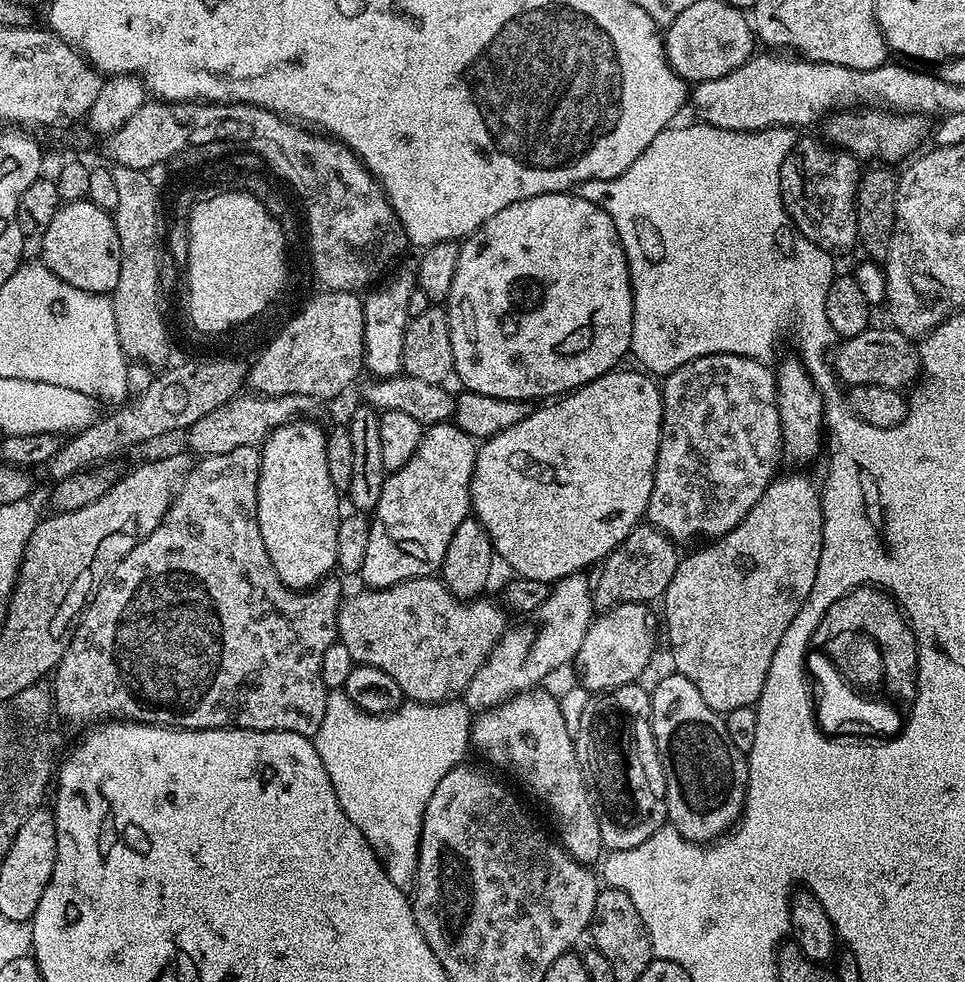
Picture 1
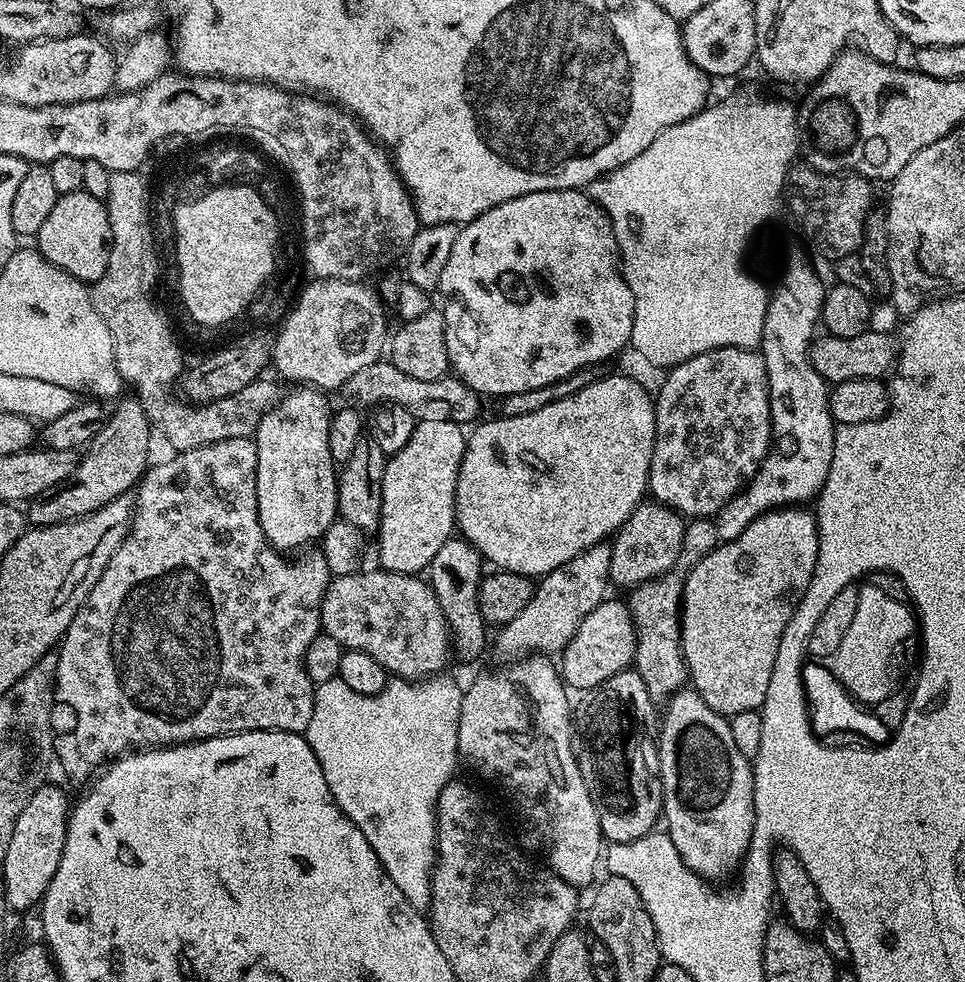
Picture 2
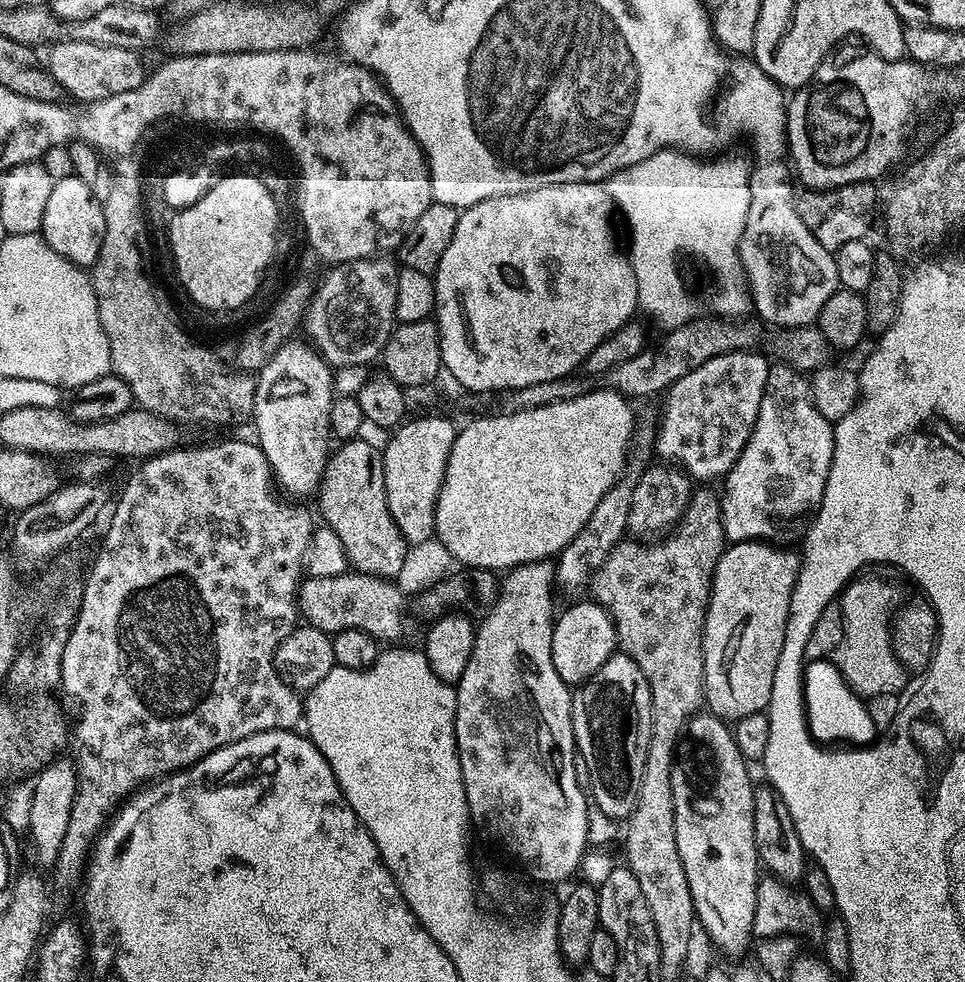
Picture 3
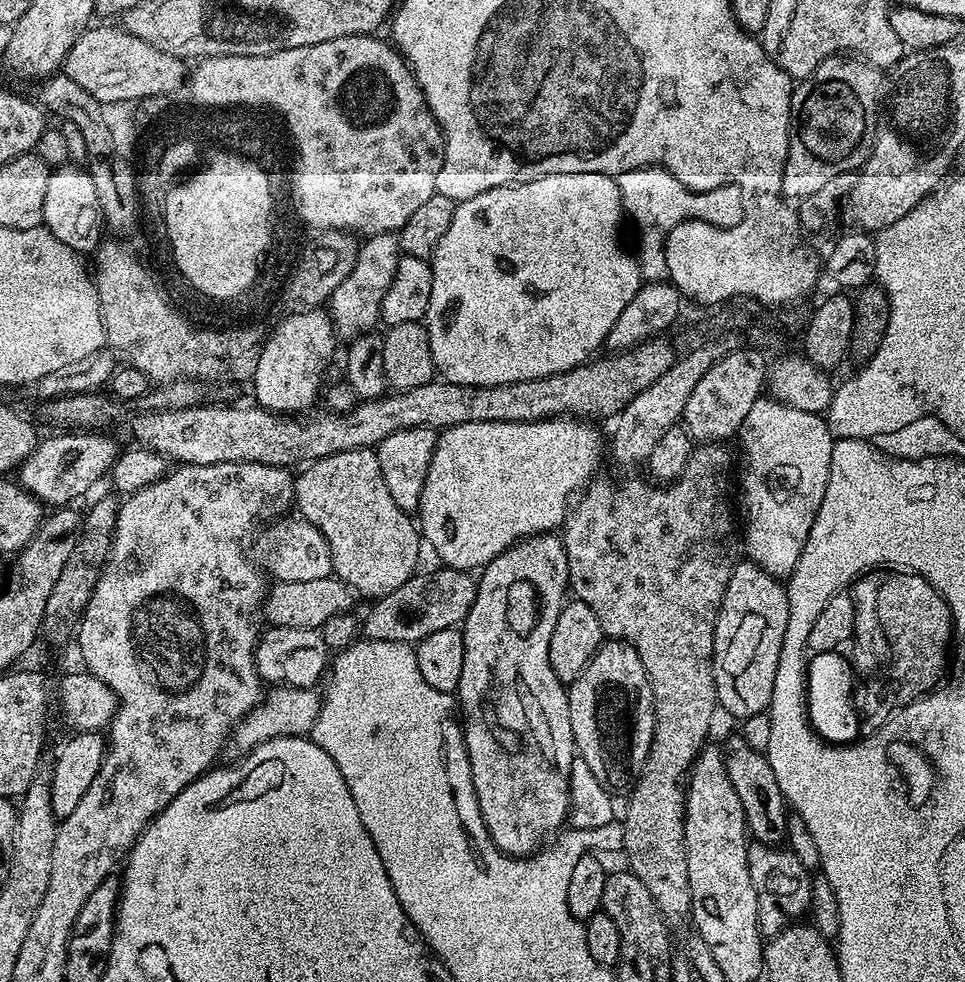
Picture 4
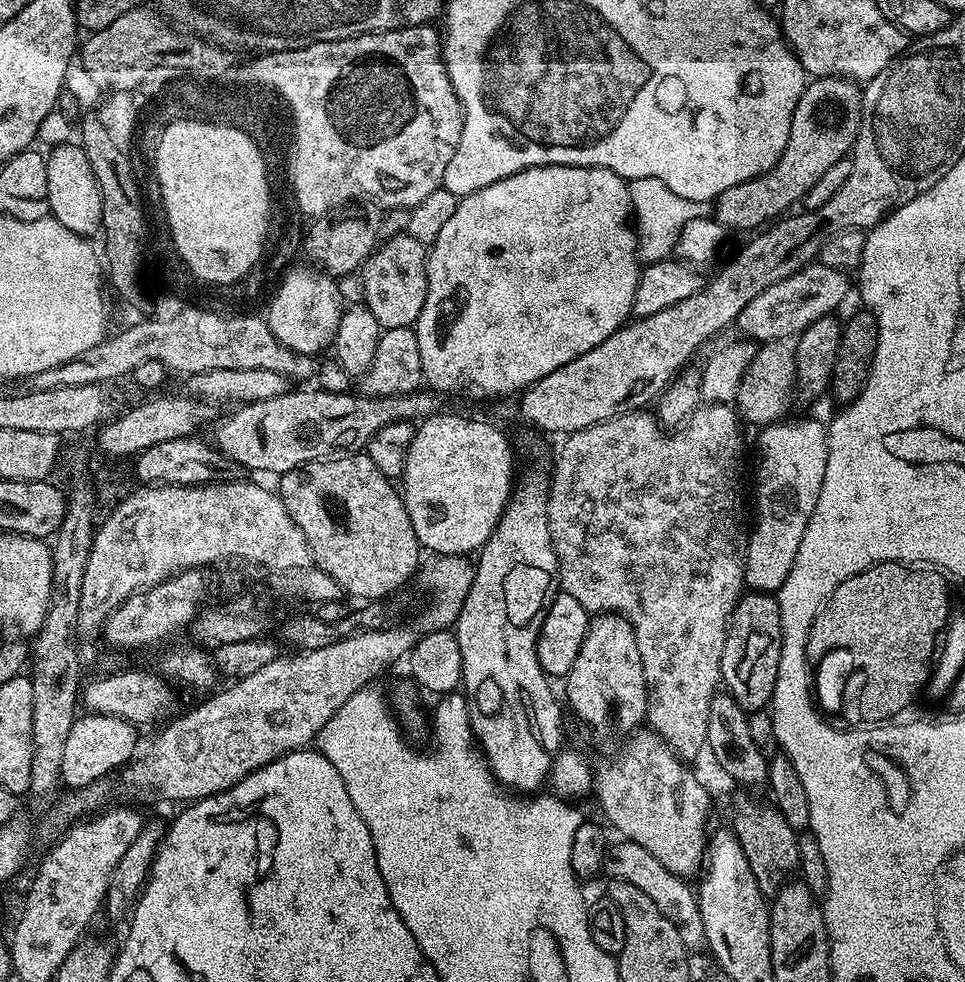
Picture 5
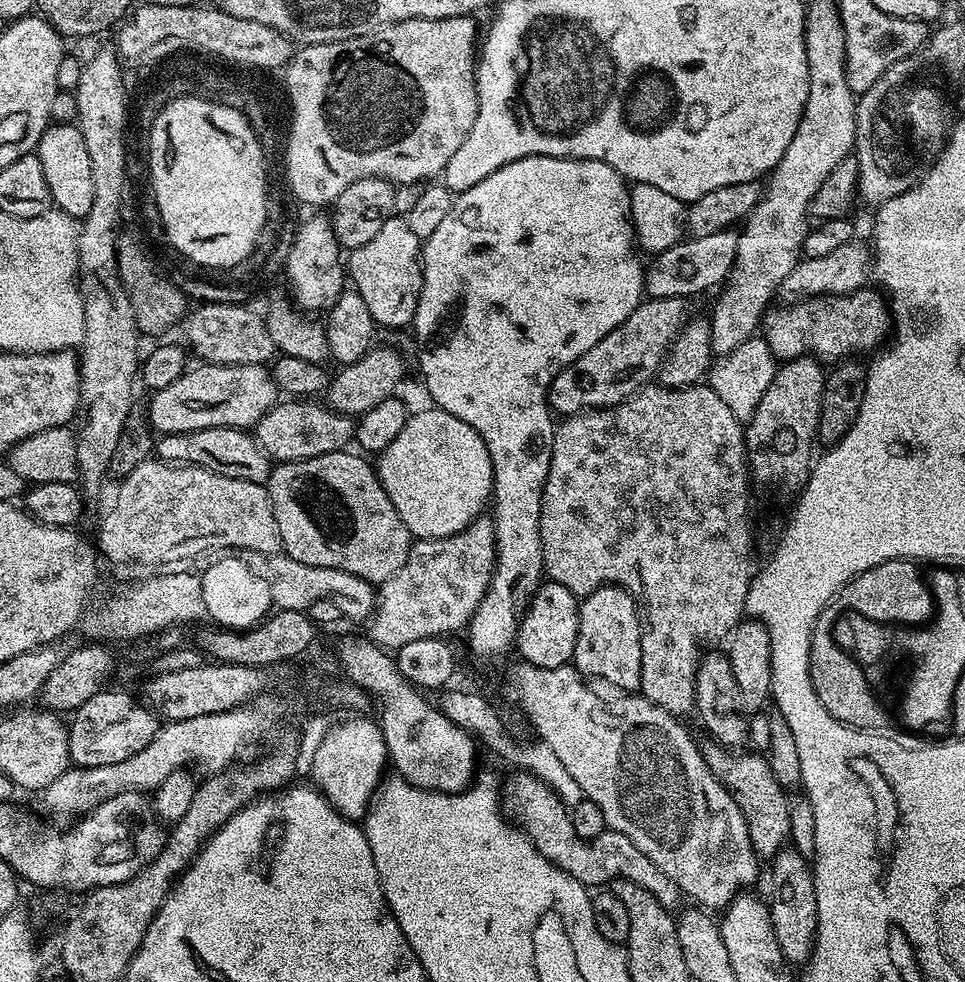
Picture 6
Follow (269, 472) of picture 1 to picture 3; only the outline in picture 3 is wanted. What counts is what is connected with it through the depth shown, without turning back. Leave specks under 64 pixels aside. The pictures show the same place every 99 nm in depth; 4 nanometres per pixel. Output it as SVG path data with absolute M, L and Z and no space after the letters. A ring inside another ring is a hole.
M296 338L290 339L255 373L256 393L252 411L252 420L254 425L256 424L255 443L260 445L262 454L266 454L266 462L270 462L279 491L288 498L296 498L292 496L315 497L317 495L320 480L324 477L324 468L328 464L330 455L328 427L330 426L330 406L334 399L333 369L311 343L299 344L297 340Z

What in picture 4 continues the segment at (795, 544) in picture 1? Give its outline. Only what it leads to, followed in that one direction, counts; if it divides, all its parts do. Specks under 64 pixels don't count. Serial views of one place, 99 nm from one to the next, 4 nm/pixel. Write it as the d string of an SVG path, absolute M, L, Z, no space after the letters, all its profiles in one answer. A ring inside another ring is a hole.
M737 563L732 569L732 577L720 603L712 651L712 673L716 683L716 698L723 711L725 708L730 715L736 716L735 718L743 718L767 709L768 703L772 700L774 673L778 670L778 654L782 654L782 638L786 634L787 617L787 587L777 577L766 574L766 570L762 570L754 563Z

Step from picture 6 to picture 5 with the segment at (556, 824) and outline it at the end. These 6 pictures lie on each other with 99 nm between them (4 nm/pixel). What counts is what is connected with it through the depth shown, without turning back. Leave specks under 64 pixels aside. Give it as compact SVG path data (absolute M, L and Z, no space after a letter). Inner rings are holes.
M631 842L619 843L613 843L609 847L602 869L603 875L614 880L630 882L630 886L638 886L638 890L642 890L642 894L647 894L654 902L654 906L658 906L658 910L662 910L662 914L670 918L670 922L674 922L678 938L682 938L685 948L695 950L696 947L701 947L704 944L704 927L700 901L693 885L691 888L688 885L691 883L685 877L676 876L670 870L666 870L666 866L662 866L662 862L658 862L658 858L650 854L650 850Z

